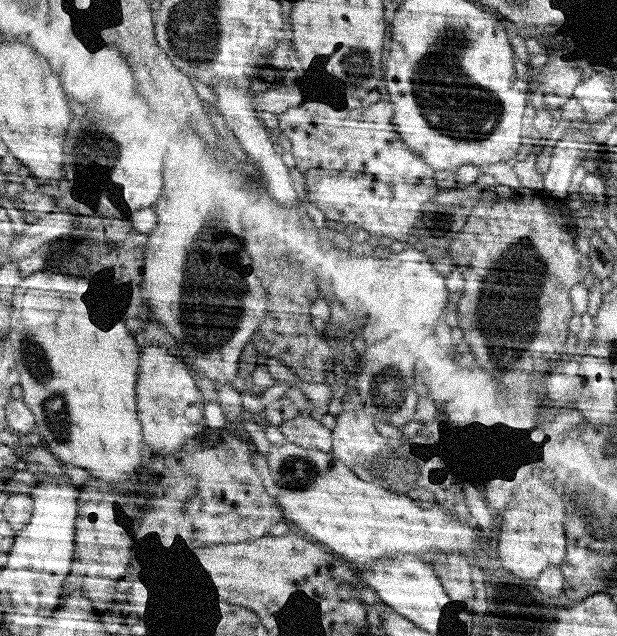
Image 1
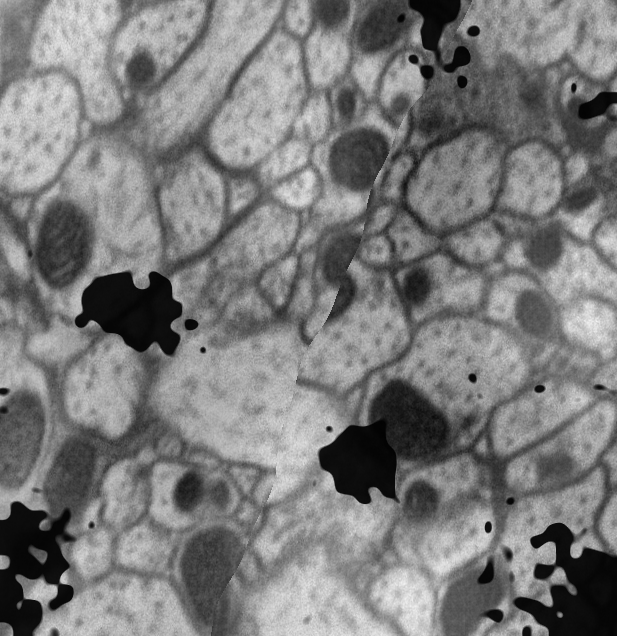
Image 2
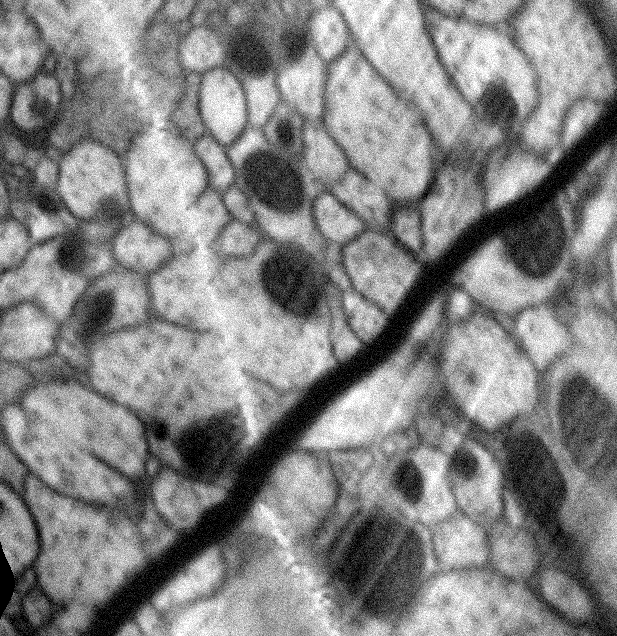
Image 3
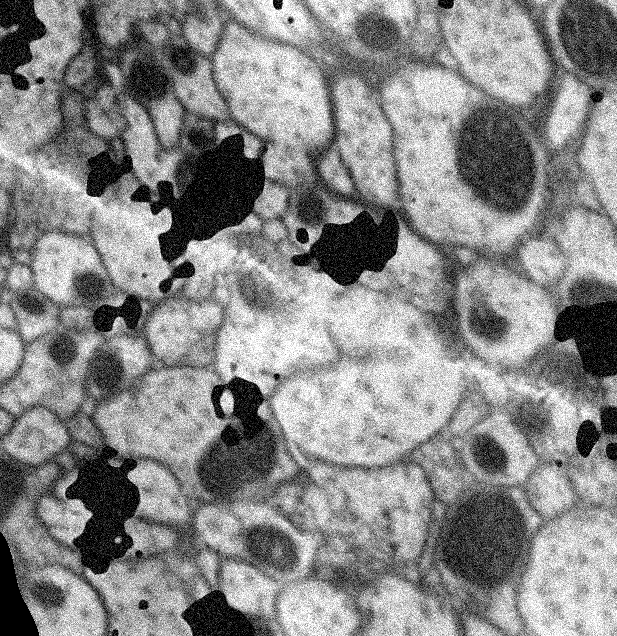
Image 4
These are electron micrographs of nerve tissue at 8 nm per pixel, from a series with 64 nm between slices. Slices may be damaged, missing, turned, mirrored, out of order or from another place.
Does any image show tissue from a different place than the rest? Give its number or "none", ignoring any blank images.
1

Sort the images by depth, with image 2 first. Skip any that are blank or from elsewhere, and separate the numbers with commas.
2, 3, 4

